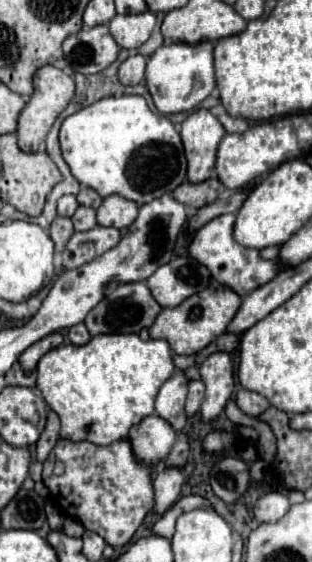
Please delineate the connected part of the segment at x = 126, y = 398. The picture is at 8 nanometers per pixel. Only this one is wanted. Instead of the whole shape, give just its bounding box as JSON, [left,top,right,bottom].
[37,334,173,446]

